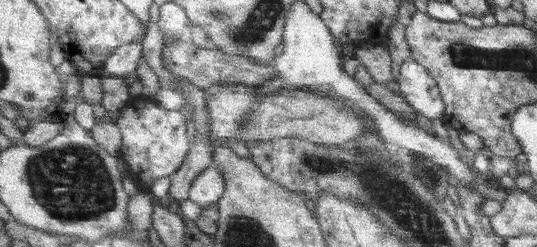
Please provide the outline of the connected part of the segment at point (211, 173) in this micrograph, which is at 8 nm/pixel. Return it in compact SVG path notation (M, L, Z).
M212 166L196 179L194 187L191 189L191 199L206 210L212 204L219 203L224 198L226 190L224 172L220 171L220 168Z

